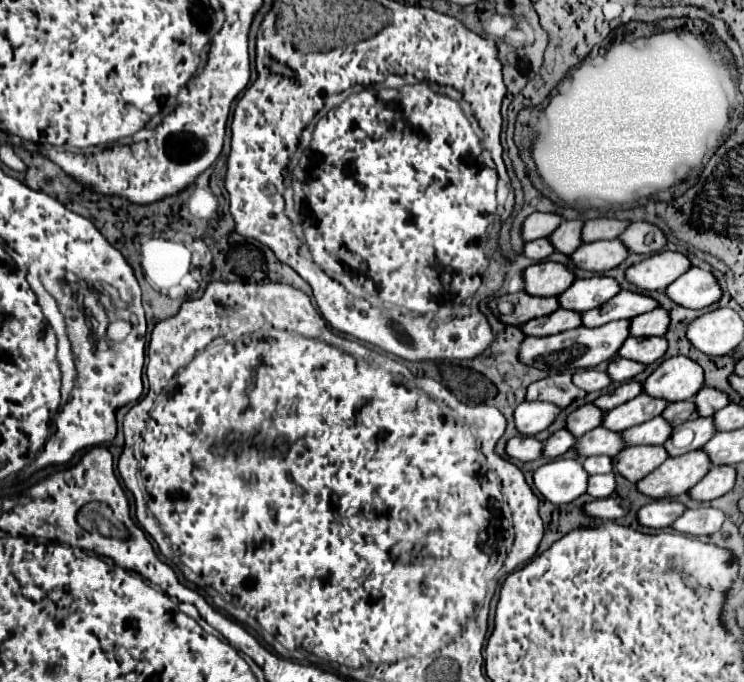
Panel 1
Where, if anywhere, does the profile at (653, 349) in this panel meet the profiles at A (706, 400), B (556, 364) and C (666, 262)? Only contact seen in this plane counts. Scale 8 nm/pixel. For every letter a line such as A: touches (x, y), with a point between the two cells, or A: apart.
A: apart
B: touches (621, 345)
C: apart

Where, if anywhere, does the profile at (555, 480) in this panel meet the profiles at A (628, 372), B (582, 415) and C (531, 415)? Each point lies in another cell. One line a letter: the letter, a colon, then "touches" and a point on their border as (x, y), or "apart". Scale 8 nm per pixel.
A: apart
B: apart
C: apart

